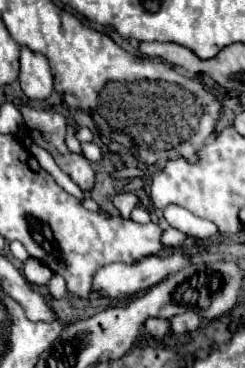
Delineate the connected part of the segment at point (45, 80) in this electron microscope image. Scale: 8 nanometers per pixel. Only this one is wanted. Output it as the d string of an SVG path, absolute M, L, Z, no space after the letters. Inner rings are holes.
M28 47L20 49L20 87L30 99L48 99L52 93L52 71L48 59Z

